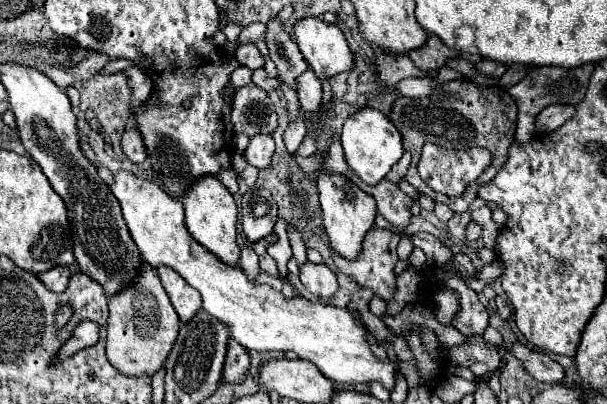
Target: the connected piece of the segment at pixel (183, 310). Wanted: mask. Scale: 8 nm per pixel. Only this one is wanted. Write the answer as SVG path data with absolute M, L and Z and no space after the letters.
M157 267L157 275L183 323L187 323L199 309L201 309L201 295L197 289L189 289L179 273L169 267Z

